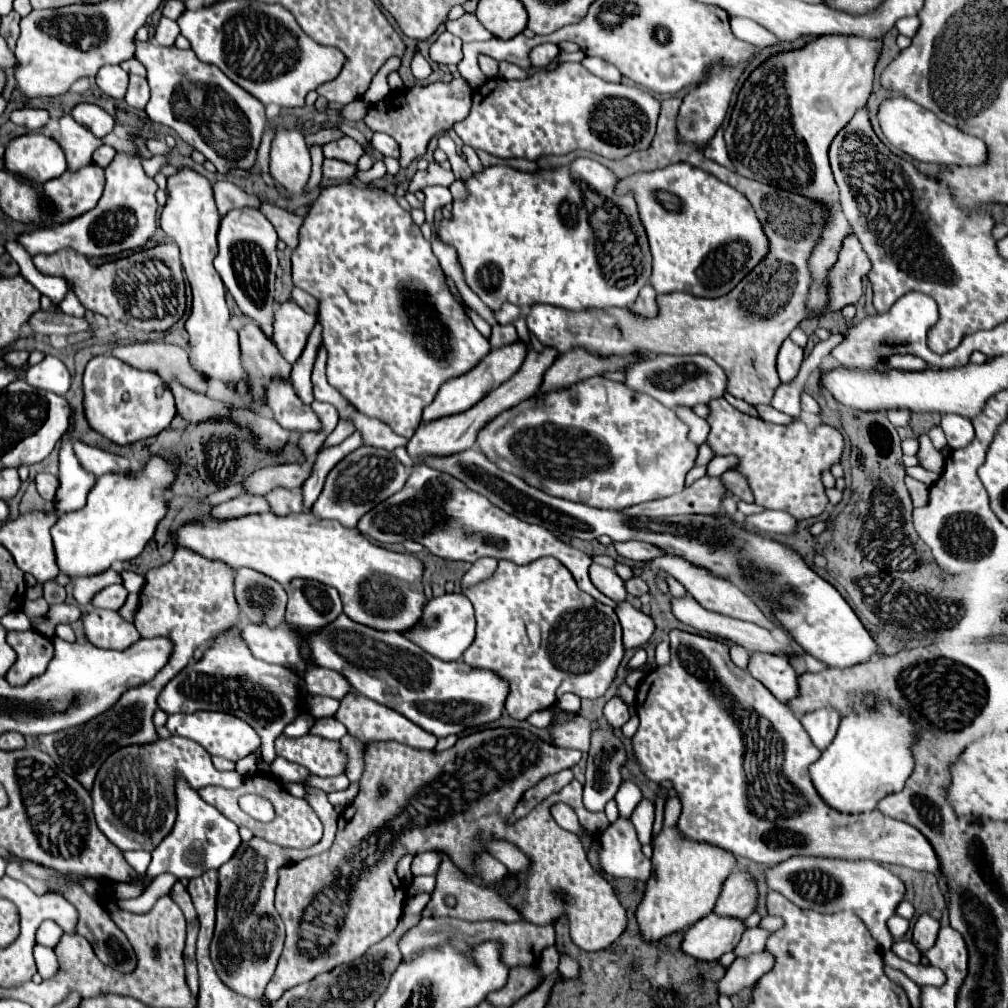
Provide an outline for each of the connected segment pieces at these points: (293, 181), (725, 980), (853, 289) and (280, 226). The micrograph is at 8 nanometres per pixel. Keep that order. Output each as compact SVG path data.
M278 129L270 151L270 173L290 193L304 193L310 179L310 153L300 133Z
M766 949L748 957L738 957L726 969L726 975L718 983L718 989L722 995L738 993L742 987L750 987L750 983L756 983L772 967L774 967L774 955L770 955L770 951Z
M848 235L842 245L838 265L830 269L830 311L840 311L842 307L856 303L862 295L862 277L870 271L870 261L862 251L858 239Z
M262 205L262 213L268 215L274 223L274 229L278 233L282 233L282 239L284 243L294 249L298 245L298 227L302 225L302 217L298 215L292 215L280 207L274 207L274 205Z

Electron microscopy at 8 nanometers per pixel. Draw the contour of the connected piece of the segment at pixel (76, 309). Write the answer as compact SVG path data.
M70 291L68 297L60 303L60 309L66 315L72 315L72 317L84 317L84 313L86 313L86 309L82 307L82 303L78 303L78 297L74 295L74 291Z

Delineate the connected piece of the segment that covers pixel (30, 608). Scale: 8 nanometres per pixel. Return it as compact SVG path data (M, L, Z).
M43 597L34 601L26 600L23 607L24 614L31 620L44 616L49 609L49 605Z

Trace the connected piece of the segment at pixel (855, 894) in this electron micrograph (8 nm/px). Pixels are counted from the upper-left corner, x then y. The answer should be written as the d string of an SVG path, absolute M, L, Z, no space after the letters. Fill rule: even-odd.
M794 857L778 867L766 871L766 881L772 891L782 893L786 899L802 909L814 909L818 913L856 913L870 929L876 943L888 951L892 947L892 935L886 921L896 913L898 903L904 899L904 883L886 867L876 861L844 861L822 857Z

